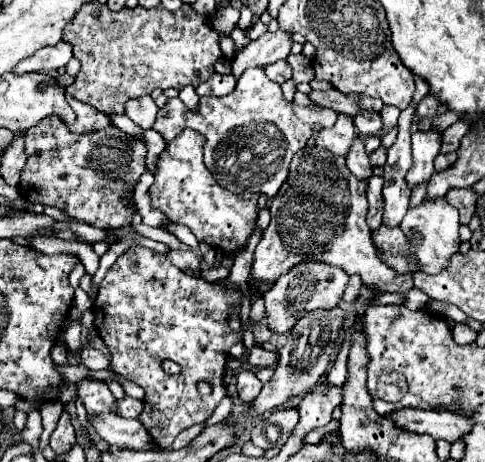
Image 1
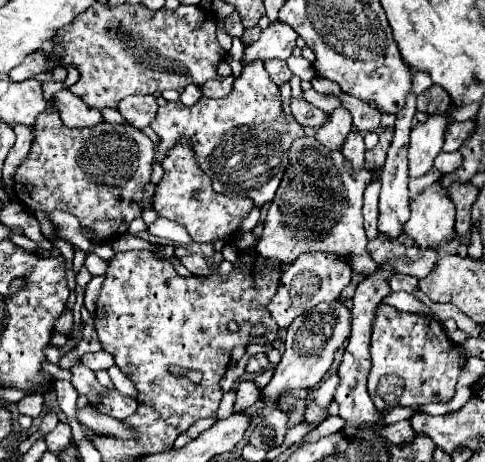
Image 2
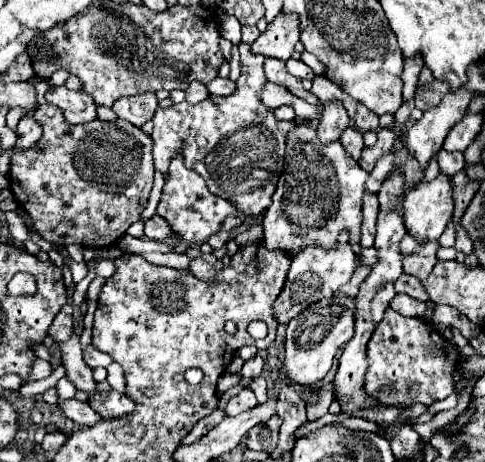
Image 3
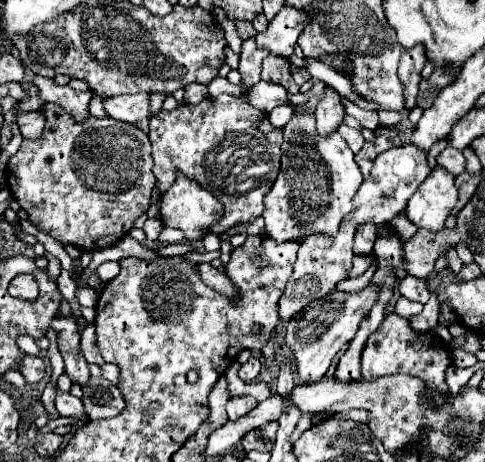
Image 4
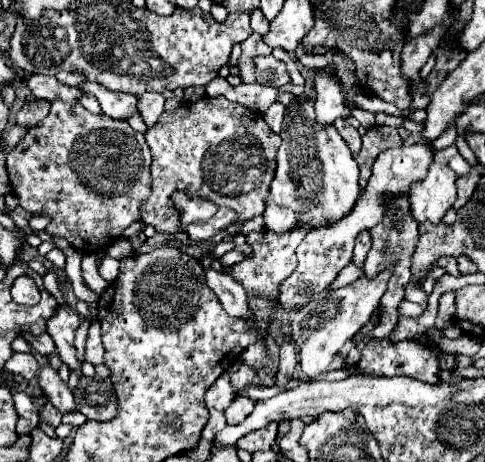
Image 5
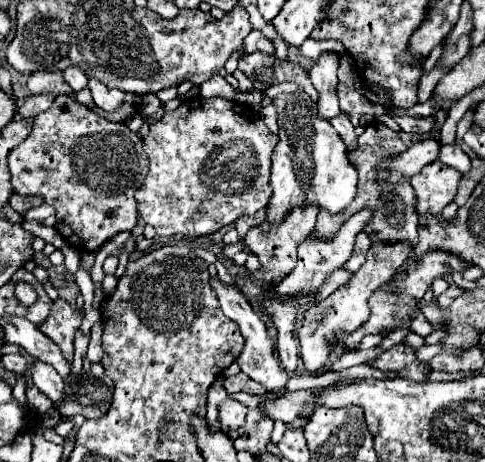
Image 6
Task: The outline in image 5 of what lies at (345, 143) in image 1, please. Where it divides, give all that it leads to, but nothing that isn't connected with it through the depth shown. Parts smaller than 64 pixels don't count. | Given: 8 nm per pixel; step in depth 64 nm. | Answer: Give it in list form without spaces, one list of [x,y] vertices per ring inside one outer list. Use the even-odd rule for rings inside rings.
[[[332,66],[316,72],[316,122],[320,126],[332,126],[338,118],[348,114],[348,108],[344,104],[344,96],[340,92],[338,80],[332,76]]]

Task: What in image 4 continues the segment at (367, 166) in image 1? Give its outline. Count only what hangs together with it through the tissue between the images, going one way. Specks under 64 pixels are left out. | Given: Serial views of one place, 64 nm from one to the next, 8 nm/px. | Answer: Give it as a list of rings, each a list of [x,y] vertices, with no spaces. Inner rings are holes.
[[[340,124],[338,134],[346,140],[346,144],[350,146],[350,150],[352,150],[354,154],[356,154],[356,152],[360,152],[360,148],[364,146],[364,136],[362,136],[362,132],[360,132],[360,130],[354,130],[354,128],[348,128],[346,124]]]

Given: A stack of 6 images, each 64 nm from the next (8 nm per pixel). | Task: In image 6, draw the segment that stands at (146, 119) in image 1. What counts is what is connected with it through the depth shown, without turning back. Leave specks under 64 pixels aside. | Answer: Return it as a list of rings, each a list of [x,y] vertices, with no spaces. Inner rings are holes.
[[[94,78],[88,82],[88,88],[92,92],[94,104],[98,108],[102,108],[104,112],[116,112],[118,108],[122,108],[124,98],[126,98],[126,94],[122,90],[110,90],[108,86],[104,86],[102,82],[98,82]]]

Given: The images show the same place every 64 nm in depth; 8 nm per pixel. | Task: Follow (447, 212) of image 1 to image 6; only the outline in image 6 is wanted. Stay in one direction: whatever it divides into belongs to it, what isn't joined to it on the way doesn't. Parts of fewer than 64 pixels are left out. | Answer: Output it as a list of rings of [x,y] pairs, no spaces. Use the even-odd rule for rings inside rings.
[[[438,160],[428,164],[424,172],[420,172],[420,176],[414,176],[410,180],[416,192],[418,214],[420,216],[426,216],[426,214],[440,216],[444,206],[448,206],[454,200],[460,178],[462,178],[460,172],[456,172],[454,168]]]

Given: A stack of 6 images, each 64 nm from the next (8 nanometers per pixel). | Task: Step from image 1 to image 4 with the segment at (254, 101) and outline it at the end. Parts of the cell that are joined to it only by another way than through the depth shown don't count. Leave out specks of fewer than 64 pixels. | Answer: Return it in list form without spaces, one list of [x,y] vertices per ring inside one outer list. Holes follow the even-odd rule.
[[[254,38],[242,42],[242,52],[240,52],[240,74],[242,74],[242,84],[258,84],[260,82],[260,72],[262,72],[262,58],[268,54],[256,48]],[[222,94],[218,98],[204,98],[200,104],[180,104],[174,110],[160,110],[150,120],[150,134],[152,142],[152,158],[154,158],[154,174],[160,186],[160,194],[166,192],[176,176],[176,168],[182,170],[186,176],[192,176],[194,180],[200,180],[204,188],[208,188],[222,204],[224,204],[224,216],[216,222],[216,228],[212,228],[214,234],[222,234],[238,224],[246,224],[252,218],[262,216],[264,210],[264,196],[270,192],[278,172],[280,172],[280,140],[282,140],[282,128],[274,128],[268,120],[268,114],[254,108],[246,96],[230,96]]]

